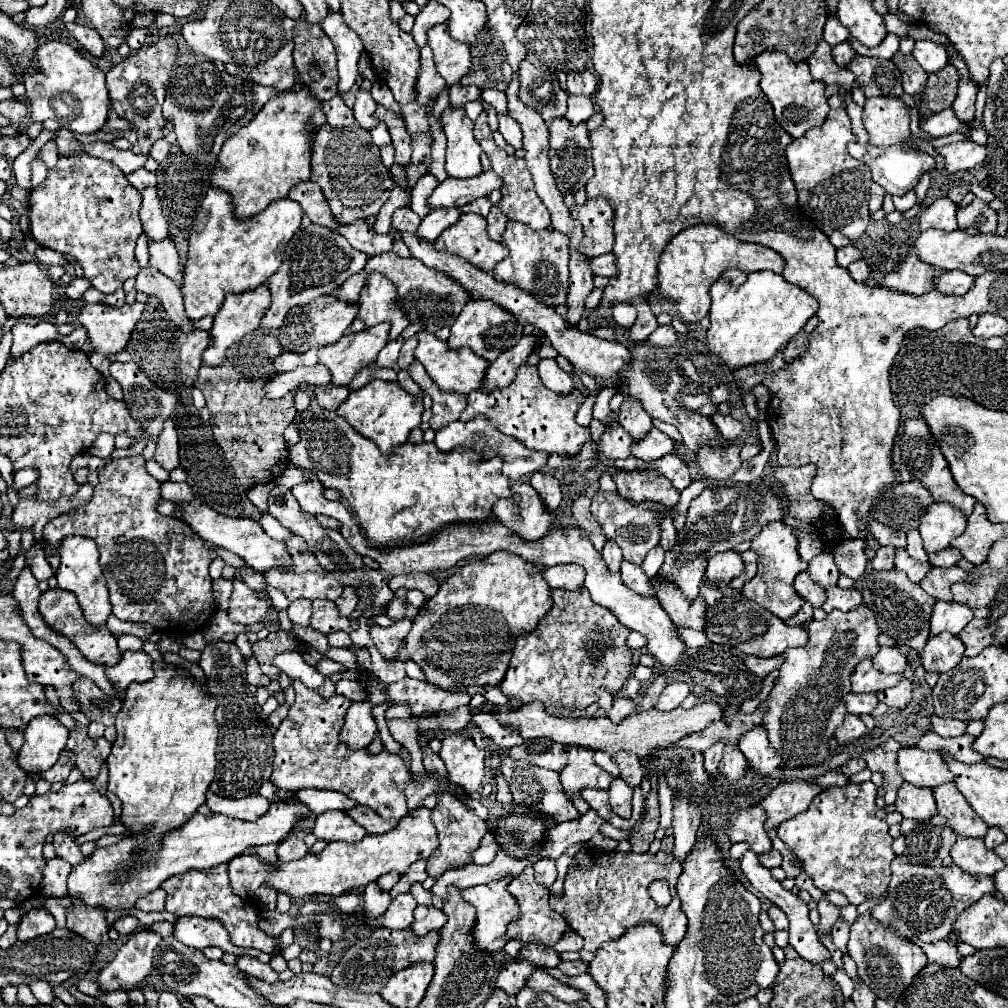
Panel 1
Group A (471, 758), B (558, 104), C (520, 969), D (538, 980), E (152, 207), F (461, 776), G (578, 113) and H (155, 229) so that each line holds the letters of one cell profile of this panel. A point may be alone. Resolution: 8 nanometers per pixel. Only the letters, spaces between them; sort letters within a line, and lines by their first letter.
A F
B
C
D
E H
G

